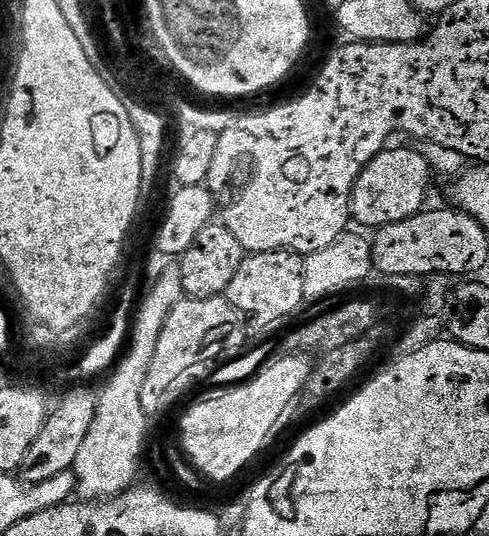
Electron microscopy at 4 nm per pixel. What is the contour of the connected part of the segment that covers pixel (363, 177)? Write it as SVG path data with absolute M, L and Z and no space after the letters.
M384 148L381 153L359 173L351 193L351 217L363 226L378 228L397 224L420 213L428 205L427 189L431 186L433 171L431 165L421 156L418 149L391 150Z

